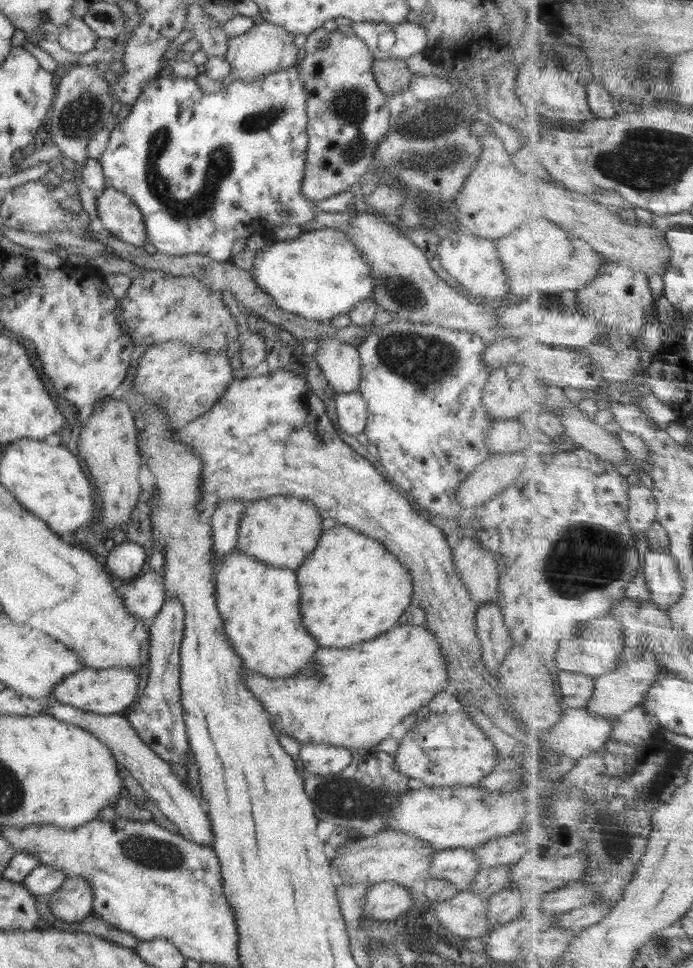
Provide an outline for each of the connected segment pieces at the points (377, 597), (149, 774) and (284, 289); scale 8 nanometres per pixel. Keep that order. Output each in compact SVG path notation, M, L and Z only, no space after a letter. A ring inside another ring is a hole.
M339 524L324 531L317 548L295 573L302 594L299 602L302 625L324 648L348 648L378 638L397 625L404 609L412 602L413 582L406 567L381 542Z
M54 698L49 699L45 711L60 722L90 731L113 752L117 762L126 768L132 778L136 778L136 782L145 790L147 798L152 800L160 812L177 826L180 835L186 840L210 846L210 840L213 840L213 830L207 812L202 809L202 800L198 799L198 796L187 787L187 784L180 780L180 775L175 773L169 763L158 756L138 736L124 714L104 715L84 712L69 704L62 704Z
M318 226L311 231L302 231L299 237L291 240L273 239L271 245L266 244L255 252L251 275L253 282L260 286L264 293L270 295L282 310L308 320L322 322L348 314L358 302L373 300L376 292L371 266L363 258L361 250L353 243L349 234L330 227Z

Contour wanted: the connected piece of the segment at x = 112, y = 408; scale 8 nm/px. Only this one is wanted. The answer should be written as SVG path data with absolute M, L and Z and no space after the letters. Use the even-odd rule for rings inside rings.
M103 399L89 409L94 410L94 413L87 413L85 417L86 424L80 432L77 449L78 456L86 462L88 472L94 478L96 492L100 494L104 507L99 514L101 521L108 530L114 530L130 520L142 491L138 480L140 450L133 410L129 407L129 403L125 399L107 402Z

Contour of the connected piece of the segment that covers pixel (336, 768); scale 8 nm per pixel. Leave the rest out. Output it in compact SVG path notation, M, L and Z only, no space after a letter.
M322 743L302 745L298 757L304 762L303 770L313 775L342 773L352 760L348 749Z

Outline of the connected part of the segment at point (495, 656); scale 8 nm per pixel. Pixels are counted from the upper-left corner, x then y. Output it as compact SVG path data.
M480 604L475 619L476 636L481 646L482 660L486 668L497 676L498 666L514 644L503 621L500 604Z

